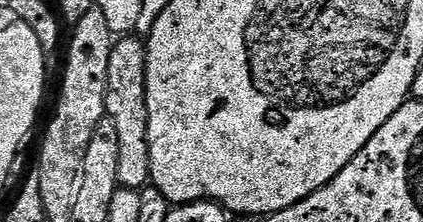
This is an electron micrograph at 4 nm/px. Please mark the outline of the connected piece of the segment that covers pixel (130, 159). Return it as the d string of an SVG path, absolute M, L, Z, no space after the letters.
M137 35L122 36L114 44L111 63L107 67L107 91L105 92L107 121L115 127L115 135L119 135L117 183L120 188L138 191L146 188L151 181L146 48L146 42Z

